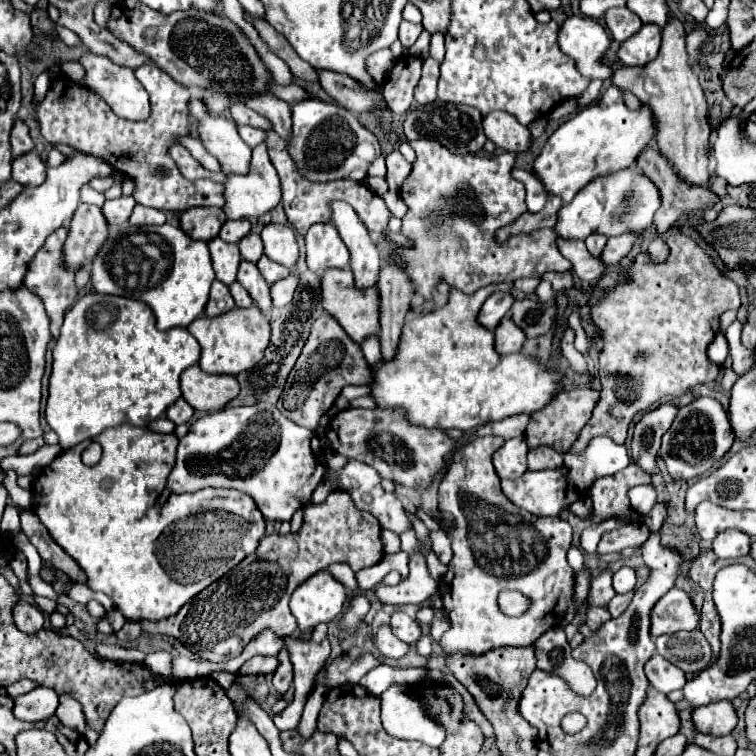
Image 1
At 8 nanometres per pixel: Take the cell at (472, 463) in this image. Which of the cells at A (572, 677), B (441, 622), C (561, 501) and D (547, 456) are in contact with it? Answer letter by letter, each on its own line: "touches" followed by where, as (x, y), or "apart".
A: touches (545, 631)
B: touches (449, 626)
C: touches (522, 507)
D: apart

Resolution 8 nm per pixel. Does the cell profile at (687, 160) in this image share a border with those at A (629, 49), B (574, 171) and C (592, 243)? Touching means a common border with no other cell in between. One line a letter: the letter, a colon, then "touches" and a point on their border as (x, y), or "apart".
A: touches (652, 59)
B: touches (649, 107)
C: apart

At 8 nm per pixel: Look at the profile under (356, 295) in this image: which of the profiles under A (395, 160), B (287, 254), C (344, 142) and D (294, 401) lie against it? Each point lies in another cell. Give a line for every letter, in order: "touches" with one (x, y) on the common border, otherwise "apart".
A: apart
B: apart
C: apart
D: touches (343, 328)

